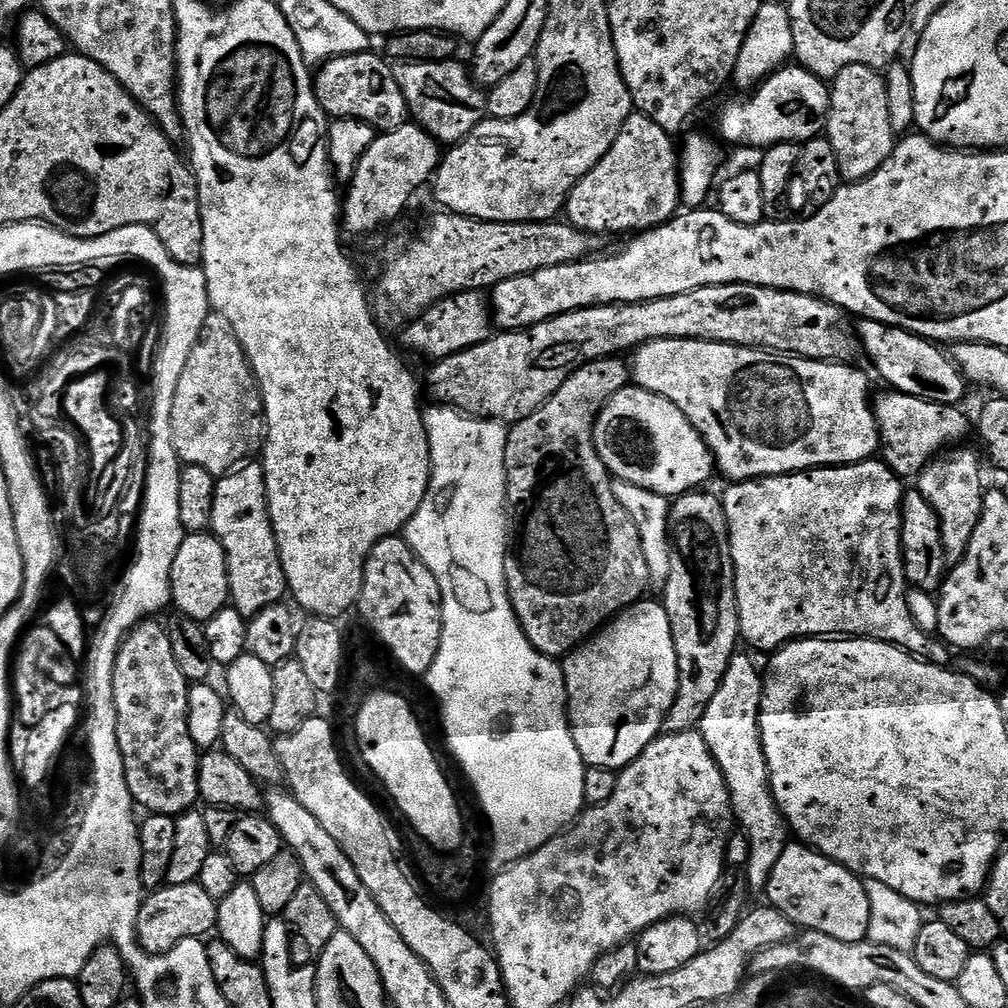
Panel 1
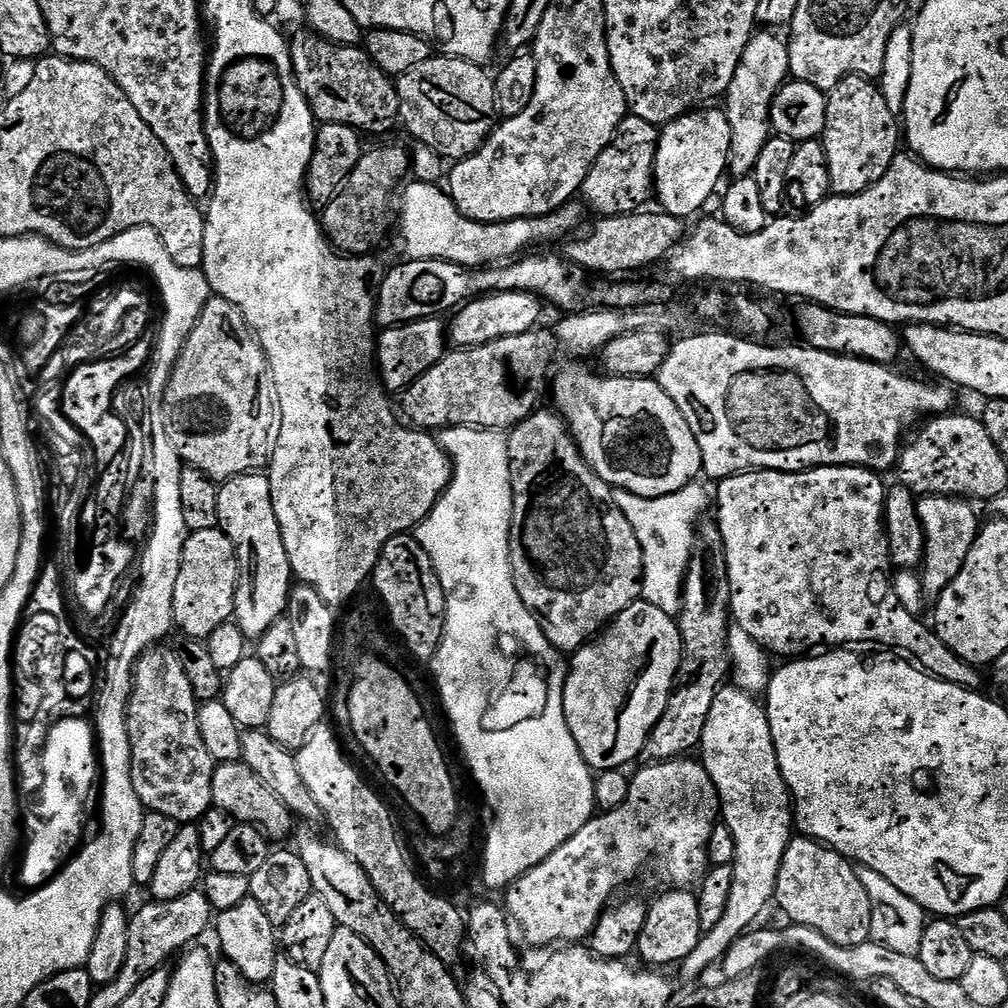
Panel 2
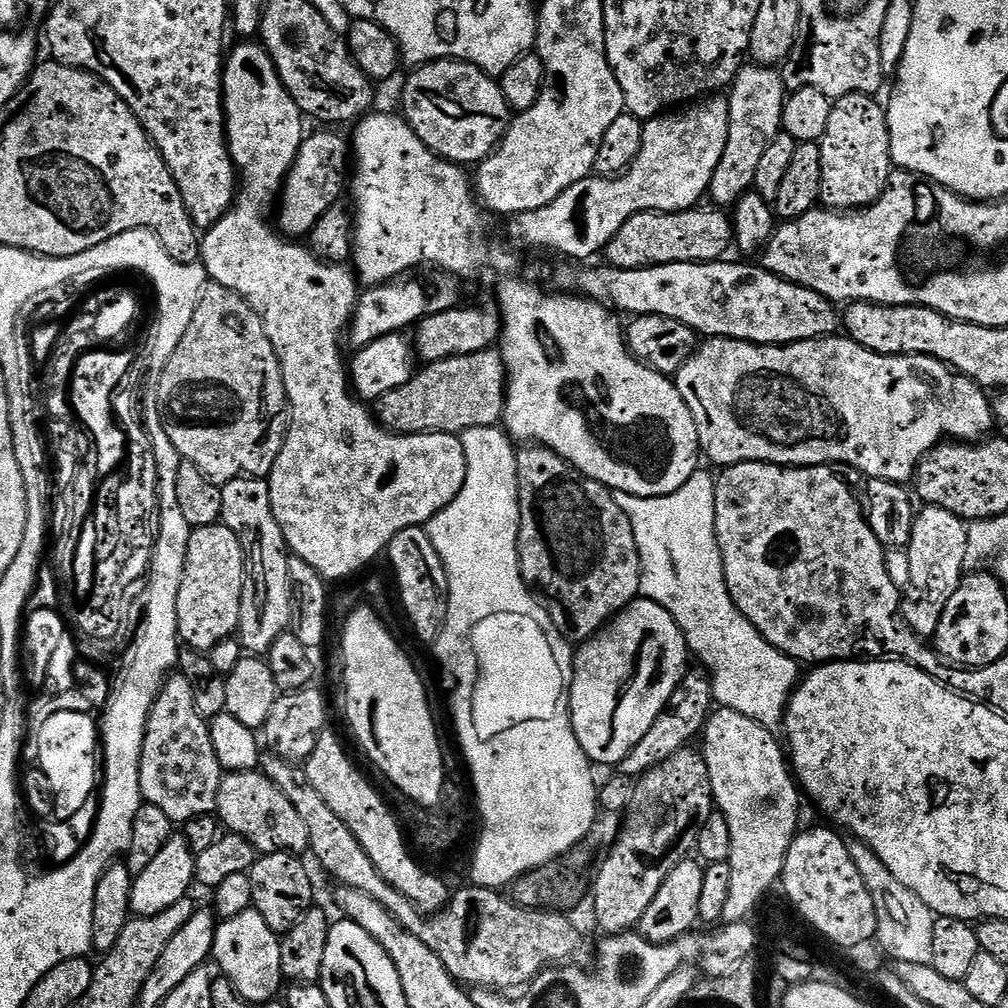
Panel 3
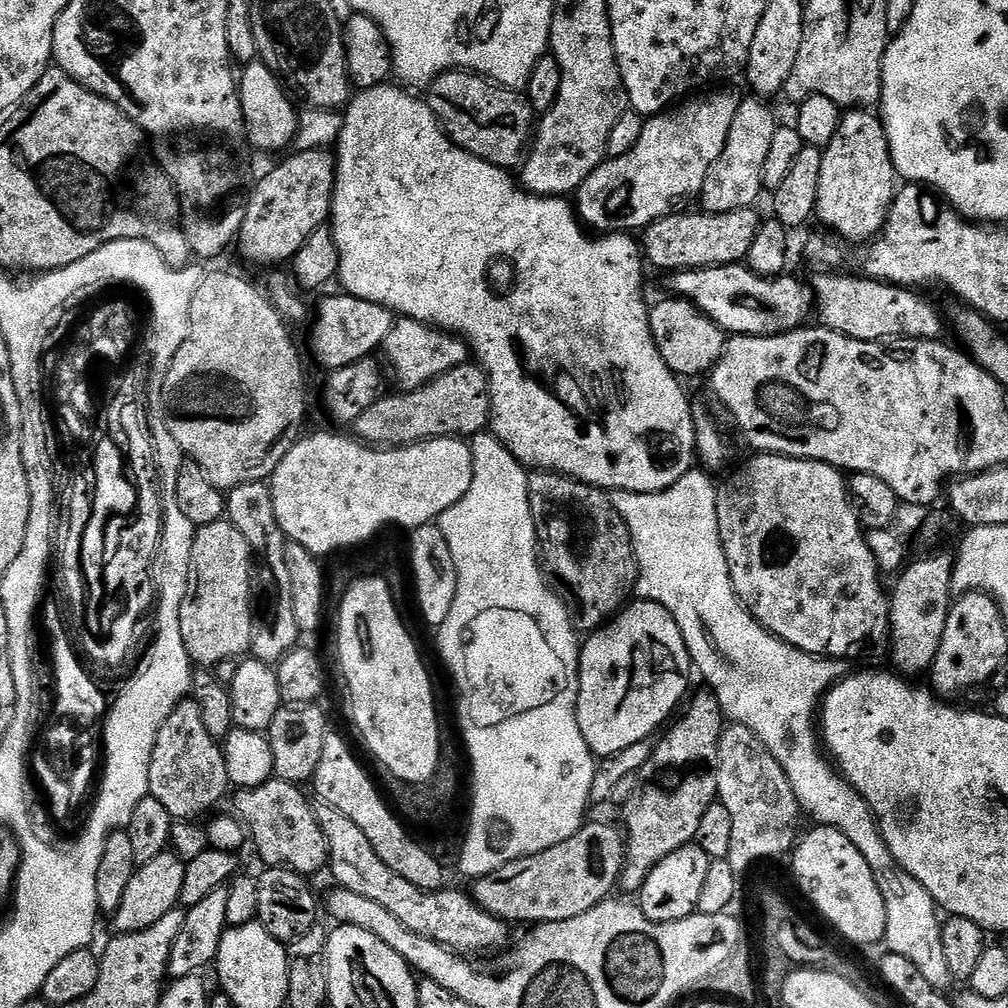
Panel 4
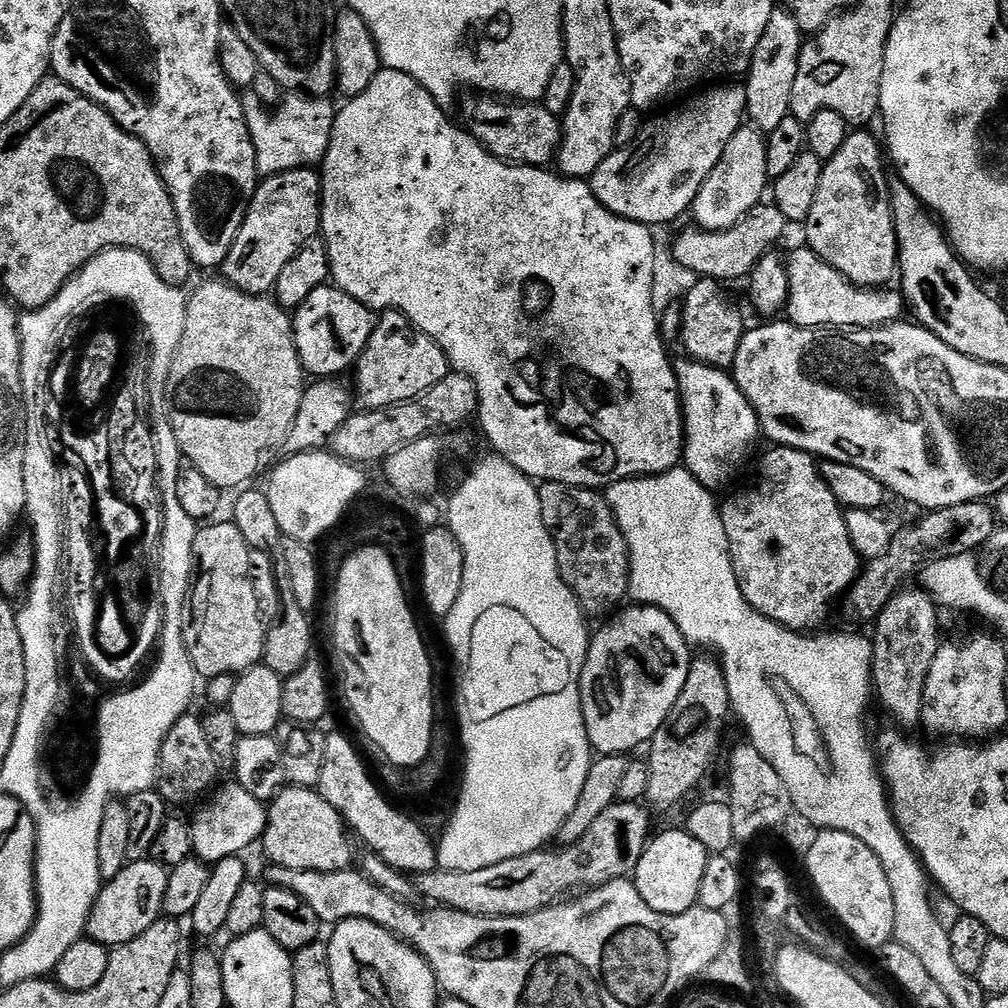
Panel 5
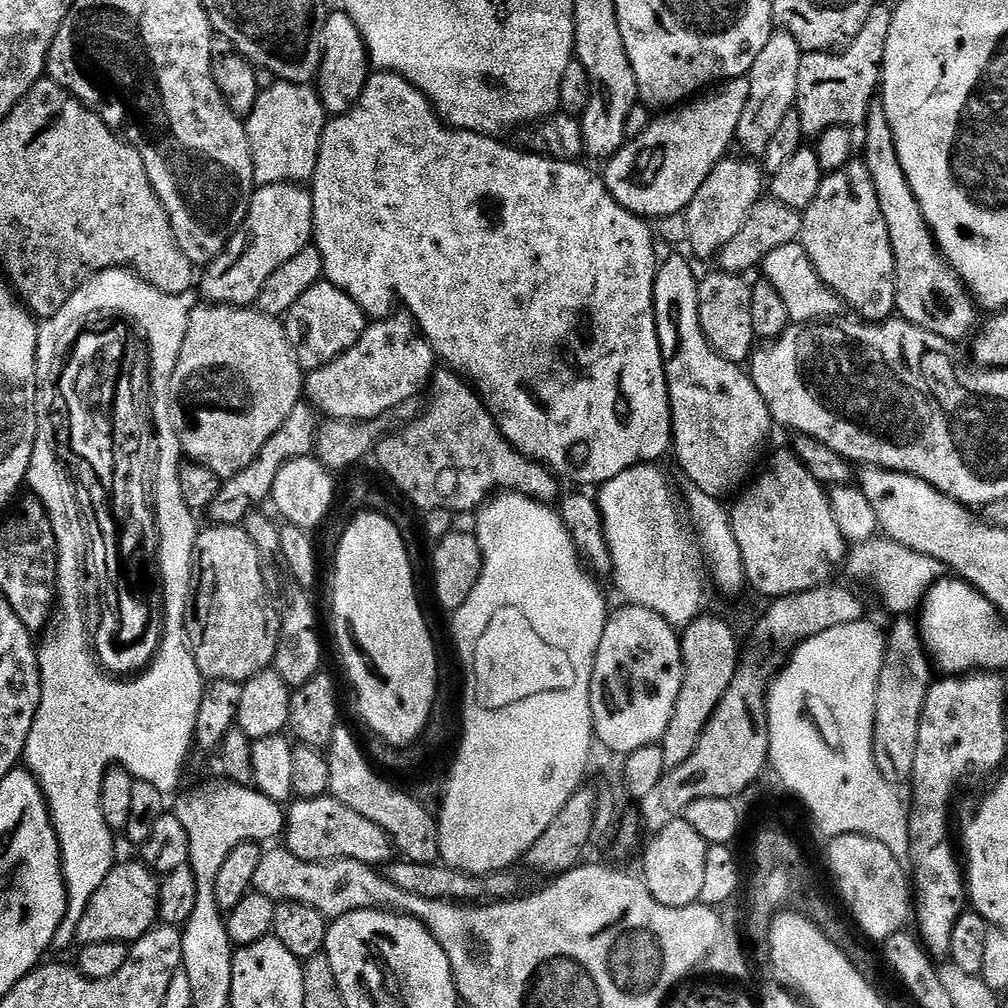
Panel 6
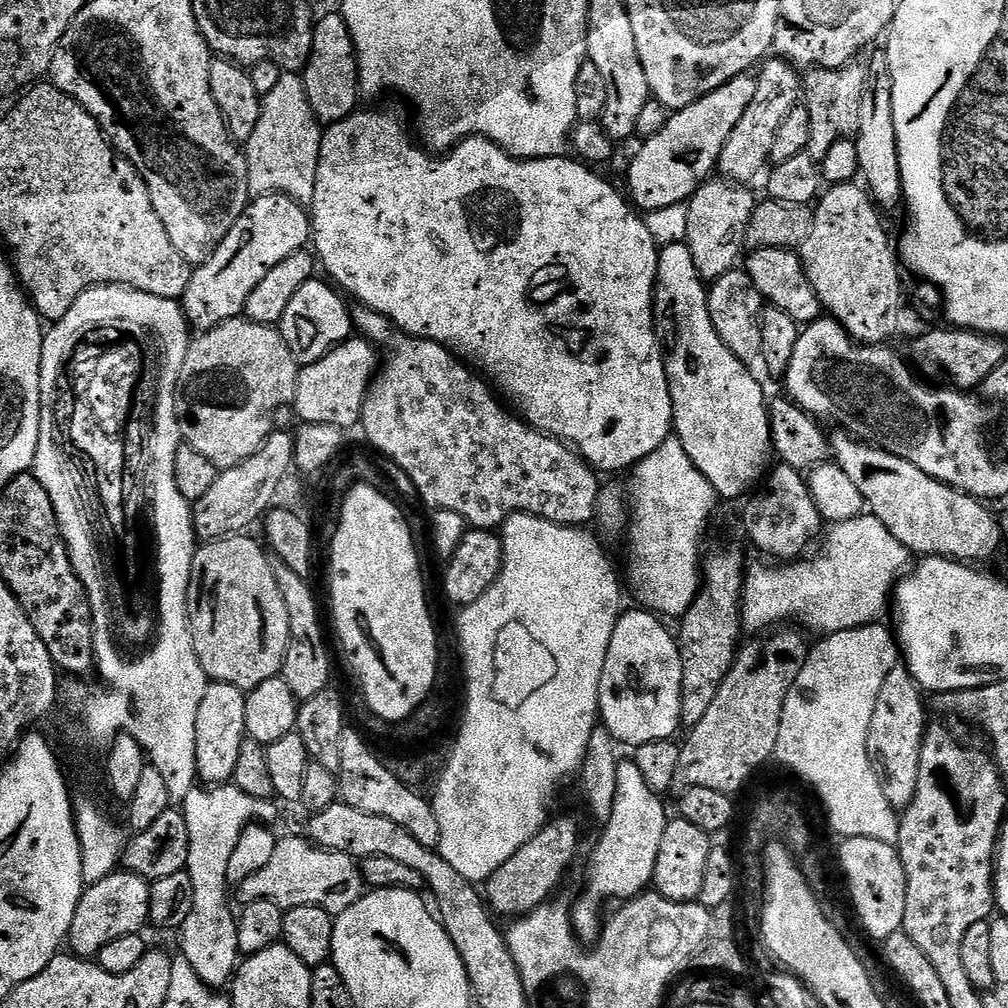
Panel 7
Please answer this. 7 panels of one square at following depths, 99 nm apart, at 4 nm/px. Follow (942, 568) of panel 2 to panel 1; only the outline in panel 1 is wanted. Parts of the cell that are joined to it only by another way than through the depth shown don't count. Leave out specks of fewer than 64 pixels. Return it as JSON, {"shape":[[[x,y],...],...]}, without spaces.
{"shape":[[[968,446],[953,447],[939,458],[928,461],[927,466],[920,471],[914,488],[922,494],[922,498],[926,498],[926,502],[930,502],[930,506],[934,506],[934,514],[938,514],[938,522],[942,526],[944,557],[949,565],[954,566],[966,554],[966,546],[970,544],[974,526],[978,526],[982,514],[986,485],[980,477],[979,458]]]}

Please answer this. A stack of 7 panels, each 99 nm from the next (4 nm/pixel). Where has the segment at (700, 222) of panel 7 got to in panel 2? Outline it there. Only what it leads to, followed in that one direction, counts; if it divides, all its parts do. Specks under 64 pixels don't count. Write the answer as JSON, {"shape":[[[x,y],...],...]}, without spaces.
{"shape":[[[760,30],[753,35],[742,54],[738,70],[734,70],[734,82],[730,82],[726,93],[726,111],[732,139],[728,172],[736,178],[751,176],[758,162],[758,154],[762,154],[762,146],[766,146],[766,142],[773,135],[772,103],[790,76],[790,58],[785,37],[776,35],[780,34],[772,30]]]}

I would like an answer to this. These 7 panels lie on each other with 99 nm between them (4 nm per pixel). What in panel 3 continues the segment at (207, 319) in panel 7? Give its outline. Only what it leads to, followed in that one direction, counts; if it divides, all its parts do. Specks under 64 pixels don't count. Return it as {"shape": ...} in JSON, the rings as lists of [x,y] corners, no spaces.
{"shape":[[[320,130],[305,135],[302,146],[298,150],[296,160],[292,164],[292,169],[288,171],[288,176],[280,189],[278,197],[278,208],[280,204],[280,224],[278,228],[285,237],[288,238],[308,238],[311,237],[312,231],[318,226],[318,220],[330,206],[341,203],[340,195],[344,192],[344,183],[350,180],[350,144],[347,139],[343,140],[336,130]]]}

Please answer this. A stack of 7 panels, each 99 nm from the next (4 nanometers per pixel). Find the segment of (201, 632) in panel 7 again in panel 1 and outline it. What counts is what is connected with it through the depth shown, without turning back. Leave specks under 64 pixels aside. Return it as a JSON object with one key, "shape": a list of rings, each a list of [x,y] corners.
{"shape":[[[193,532],[185,535],[182,546],[178,546],[178,555],[174,558],[174,566],[172,567],[171,603],[174,608],[176,604],[175,611],[181,616],[190,617],[191,620],[206,622],[210,618],[214,618],[214,614],[218,614],[224,608],[229,607],[229,586],[228,559],[226,558],[226,550],[222,550],[222,542],[219,538],[208,532]]]}

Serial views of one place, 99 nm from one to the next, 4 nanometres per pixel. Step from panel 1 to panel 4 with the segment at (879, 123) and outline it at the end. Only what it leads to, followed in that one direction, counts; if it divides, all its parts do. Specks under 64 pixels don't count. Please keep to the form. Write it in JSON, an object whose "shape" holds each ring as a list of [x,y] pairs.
{"shape":[[[872,110],[845,111],[840,117],[840,125],[836,127],[834,138],[830,138],[830,142],[822,151],[824,157],[822,158],[822,175],[818,178],[815,219],[821,220],[829,228],[827,231],[833,237],[841,241],[849,240],[852,244],[860,244],[859,246],[867,245],[877,239],[881,230],[884,229],[898,191],[896,167],[890,154],[883,119]]]}

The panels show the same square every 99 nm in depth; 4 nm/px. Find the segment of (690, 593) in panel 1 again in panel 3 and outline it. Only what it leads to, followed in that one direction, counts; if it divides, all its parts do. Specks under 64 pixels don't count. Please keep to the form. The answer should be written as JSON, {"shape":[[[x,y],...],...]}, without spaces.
{"shape":[[[685,671],[680,680],[680,687],[670,698],[668,707],[662,710],[662,714],[658,714],[654,726],[650,726],[650,730],[642,734],[642,742],[638,742],[638,746],[634,746],[634,750],[630,750],[626,758],[622,758],[618,766],[619,775],[639,778],[649,768],[656,768],[662,762],[666,762],[666,758],[674,758],[678,750],[689,747],[693,743],[692,739],[695,736],[697,739],[703,733],[704,724],[714,711],[712,681],[703,671],[692,671]]]}

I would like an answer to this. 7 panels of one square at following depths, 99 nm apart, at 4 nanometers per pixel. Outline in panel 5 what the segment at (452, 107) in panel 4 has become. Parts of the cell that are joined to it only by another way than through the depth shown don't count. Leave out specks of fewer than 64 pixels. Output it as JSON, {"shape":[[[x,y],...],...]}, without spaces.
{"shape":[[[468,94],[459,105],[464,115],[463,127],[474,137],[483,148],[494,158],[504,160],[508,164],[525,164],[531,168],[543,168],[551,165],[560,150],[560,139],[564,136],[564,125],[561,117],[550,114],[542,102],[509,102],[492,94]]]}

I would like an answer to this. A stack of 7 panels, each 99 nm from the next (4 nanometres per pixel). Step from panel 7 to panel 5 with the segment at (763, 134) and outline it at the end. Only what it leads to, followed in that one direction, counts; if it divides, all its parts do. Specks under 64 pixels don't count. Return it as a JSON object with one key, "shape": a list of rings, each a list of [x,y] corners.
{"shape":[[[787,10],[773,11],[770,22],[754,50],[752,64],[746,73],[744,93],[748,99],[747,119],[761,132],[767,134],[776,129],[790,114],[790,94],[794,90],[794,78],[798,78],[798,62],[802,47],[802,33],[798,22]]]}

